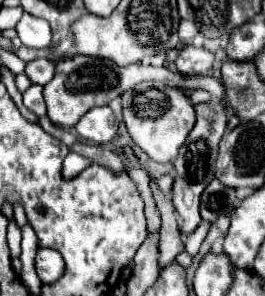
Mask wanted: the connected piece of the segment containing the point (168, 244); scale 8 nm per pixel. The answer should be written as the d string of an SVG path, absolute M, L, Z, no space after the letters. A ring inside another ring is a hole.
M151 180L151 190L161 218L163 218L161 236L159 236L159 268L163 270L167 264L171 264L175 260L177 254L183 252L183 240L181 240L180 232L181 221L173 210L170 197L159 190L155 180Z

